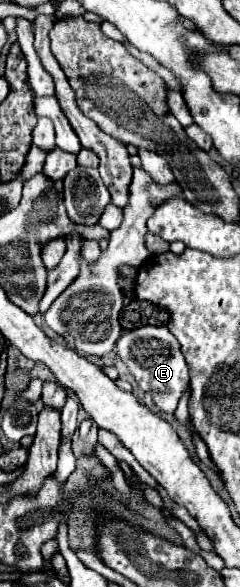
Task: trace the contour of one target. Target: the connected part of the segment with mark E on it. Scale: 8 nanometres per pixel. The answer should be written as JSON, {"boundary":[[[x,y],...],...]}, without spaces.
{"boundary":[[[139,327],[125,329],[115,345],[117,355],[123,359],[135,381],[147,391],[161,411],[173,413],[183,389],[189,385],[189,369],[181,355],[179,341],[169,333],[167,327]]]}

